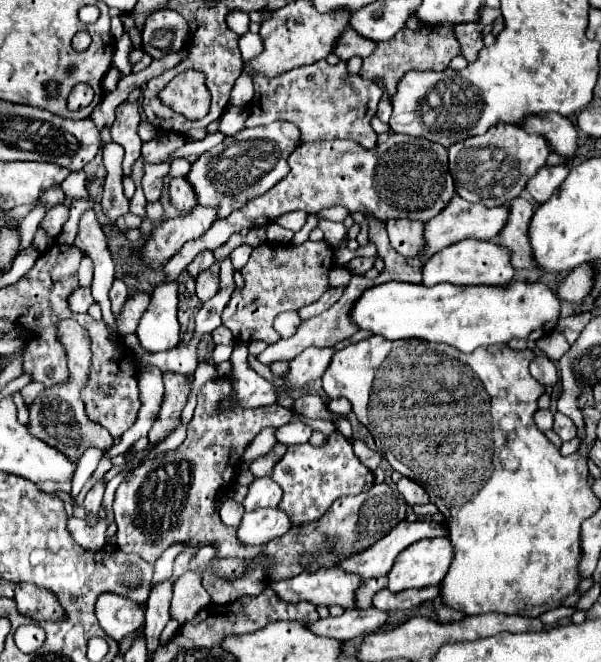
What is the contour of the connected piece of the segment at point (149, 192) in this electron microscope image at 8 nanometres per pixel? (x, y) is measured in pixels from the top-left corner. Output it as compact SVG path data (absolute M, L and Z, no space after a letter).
M171 161L159 163L159 165L149 165L145 163L145 175L143 175L143 191L147 201L159 201L161 191L163 191L163 179L169 175L169 165Z

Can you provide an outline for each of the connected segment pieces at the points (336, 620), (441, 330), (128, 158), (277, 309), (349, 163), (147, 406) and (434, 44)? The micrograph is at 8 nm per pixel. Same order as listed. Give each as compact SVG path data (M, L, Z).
M371 607L371 609L347 609L339 617L319 619L317 623L309 623L307 627L323 637L349 641L381 629L383 625L387 625L387 621L389 621L387 611L379 611Z
M389 281L367 289L355 303L351 317L359 329L373 331L391 341L417 337L471 353L481 345L503 345L519 337L537 341L555 329L559 313L561 301L545 283L515 281L509 285L469 287L439 283L427 287L423 283Z
M121 103L117 109L117 121L111 127L111 137L115 143L119 143L125 149L123 159L123 175L131 175L133 163L139 159L139 135L137 135L137 123L139 123L139 109L137 103Z
M307 241L305 245L307 249L255 249L251 253L247 265L241 269L245 287L231 295L231 301L227 303L223 317L221 317L223 325L231 329L235 341L275 343L279 339L279 335L273 329L275 317L283 311L297 311L309 303L315 303L329 289L329 269L333 267L333 247L327 245L325 241L319 241L319 243Z
M391 133L385 143L377 143L373 149L365 149L351 141L301 143L287 161L291 165L289 175L271 187L267 195L259 195L239 211L233 211L227 219L215 221L207 235L187 241L181 251L167 261L165 281L177 279L187 263L191 263L191 259L205 249L213 251L221 247L221 243L241 229L265 227L281 213L297 209L305 213L319 213L331 205L341 205L349 213L359 211L363 215L375 215L379 223L385 223L387 219L429 221L431 217L439 215L439 211L443 211L443 207L447 207L447 203L455 197L455 183L447 167L447 149L423 137Z
M145 367L139 373L139 383L141 383L141 399L143 399L143 407L139 411L137 423L135 427L131 427L129 431L123 433L121 443L113 445L105 457L113 459L117 455L125 455L127 447L131 443L135 443L139 437L147 435L147 431L153 425L153 419L156 419L163 401L163 375L157 367Z
M423 25L419 31L411 31L411 29L401 29L399 33L395 33L395 37L391 37L389 41L377 43L377 49L363 59L363 67L361 67L361 75L363 79L381 79L389 97L395 95L395 87L399 83L399 79L403 77L403 73L407 71L443 71L449 67L449 61L459 55L459 43L451 31L451 27L443 25L443 27L431 27L431 25Z

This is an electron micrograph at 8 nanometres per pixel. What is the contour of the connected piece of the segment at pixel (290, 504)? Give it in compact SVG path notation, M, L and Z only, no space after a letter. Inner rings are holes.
M339 431L327 435L325 443L315 447L311 443L287 447L283 459L273 467L271 475L283 489L283 499L279 507L287 511L293 519L293 527L301 527L303 523L317 521L337 497L343 495L359 495L373 485L373 473L353 455L351 441L345 439Z

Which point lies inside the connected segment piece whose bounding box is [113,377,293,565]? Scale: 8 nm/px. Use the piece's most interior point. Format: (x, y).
(177, 491)

